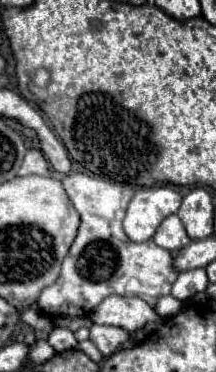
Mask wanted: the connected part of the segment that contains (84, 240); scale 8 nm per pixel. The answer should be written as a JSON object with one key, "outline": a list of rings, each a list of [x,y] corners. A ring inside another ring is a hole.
{"outline":[[[84,173],[66,175],[62,185],[80,215],[80,229],[70,253],[62,261],[60,277],[38,297],[40,311],[48,317],[82,317],[110,295],[138,295],[154,307],[160,297],[170,293],[170,285],[176,281],[178,273],[172,271],[170,253],[152,239],[144,243],[126,239],[124,213],[134,191],[126,183]]]}

